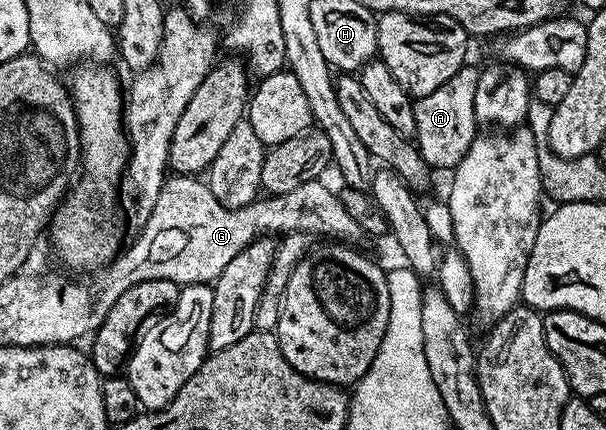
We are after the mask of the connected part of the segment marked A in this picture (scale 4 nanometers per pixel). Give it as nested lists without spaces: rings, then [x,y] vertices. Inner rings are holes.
[[[465,63],[453,75],[453,79],[445,79],[437,91],[429,91],[429,95],[415,101],[415,136],[419,154],[430,165],[432,170],[454,170],[461,163],[465,151],[475,142],[477,122],[473,111],[473,98],[477,95],[477,79],[480,70],[474,69],[471,63]]]

